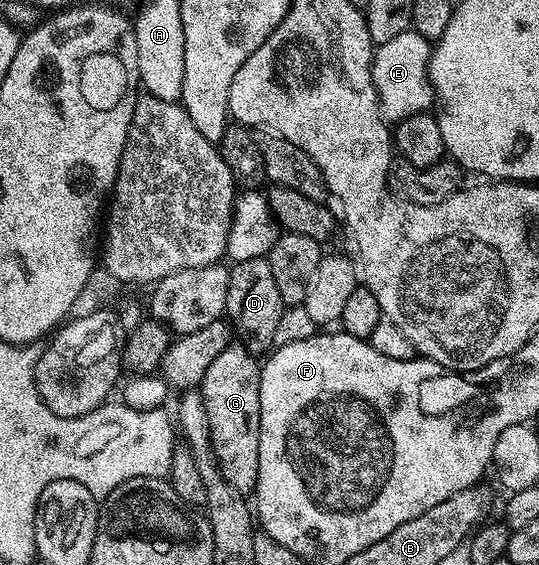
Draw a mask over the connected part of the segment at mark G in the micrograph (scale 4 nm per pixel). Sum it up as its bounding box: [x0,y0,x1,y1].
[199,342,261,494]

